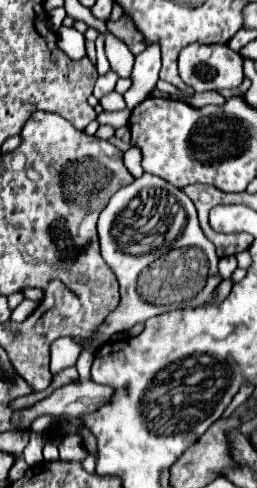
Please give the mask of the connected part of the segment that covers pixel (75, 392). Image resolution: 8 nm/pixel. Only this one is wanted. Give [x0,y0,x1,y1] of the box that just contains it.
[16,349,114,429]

